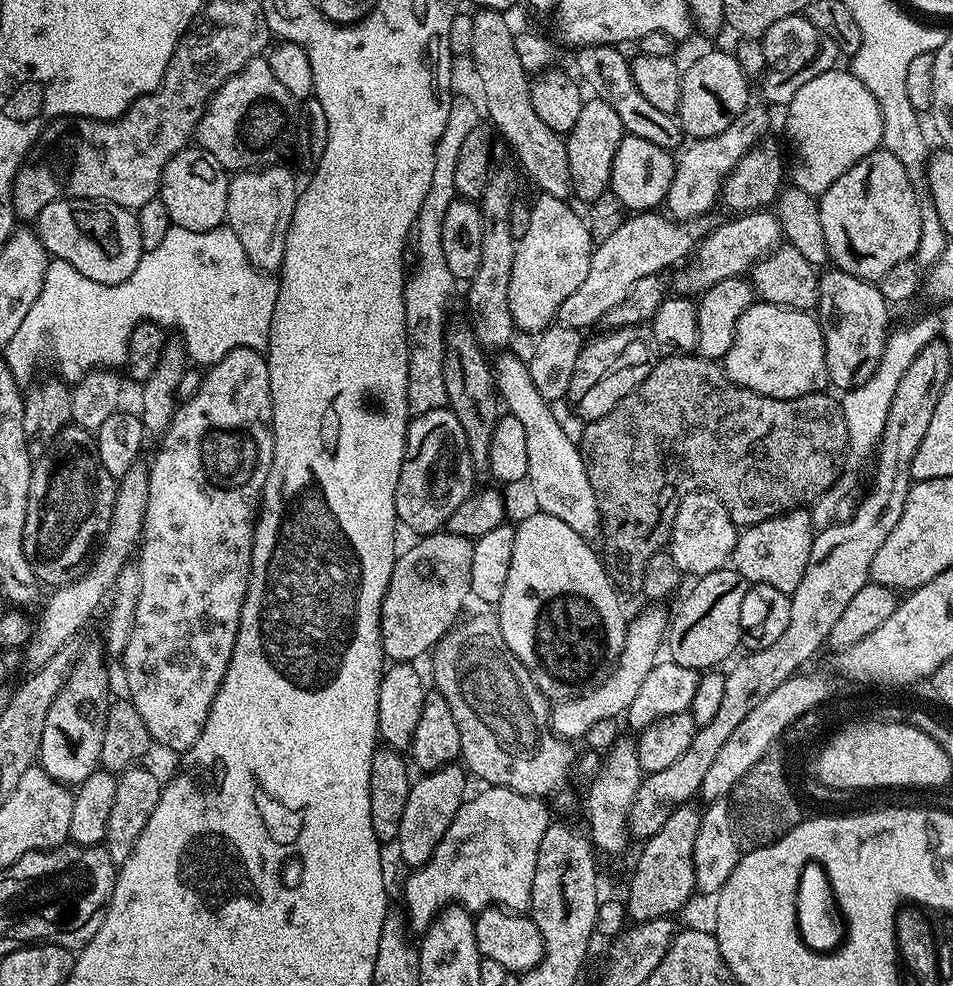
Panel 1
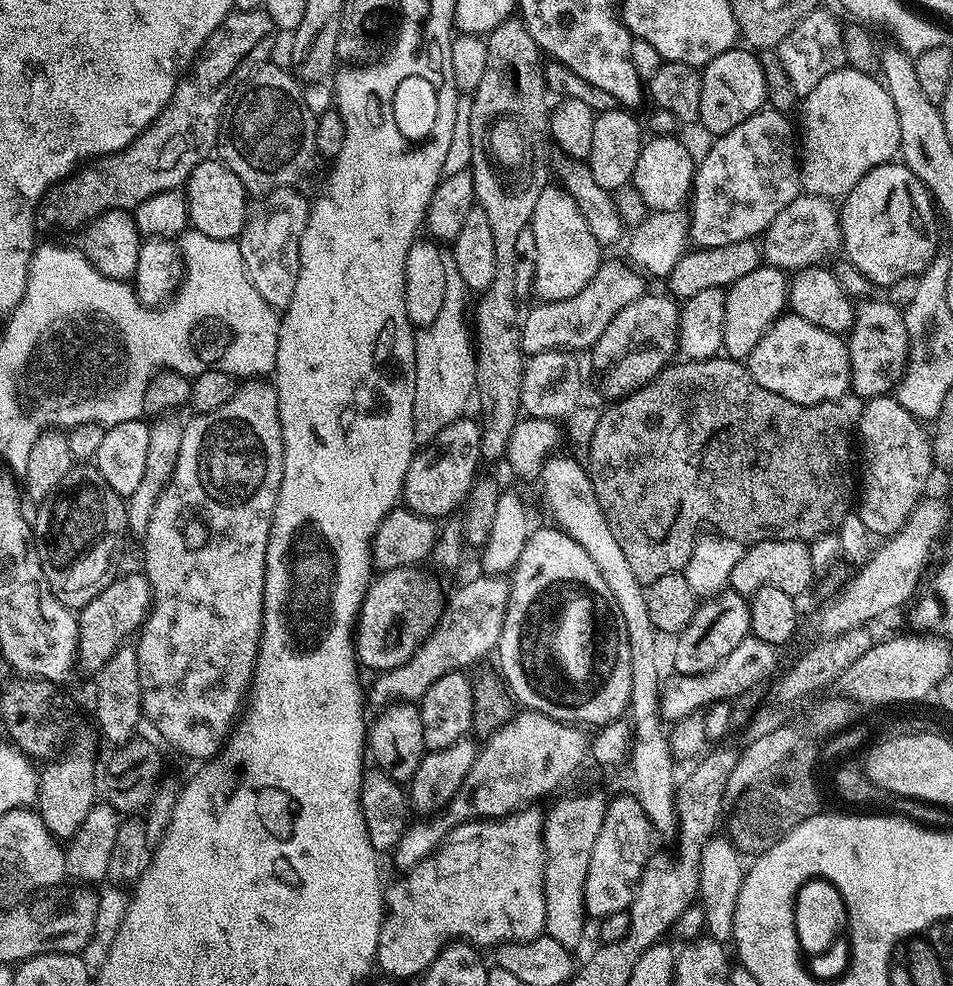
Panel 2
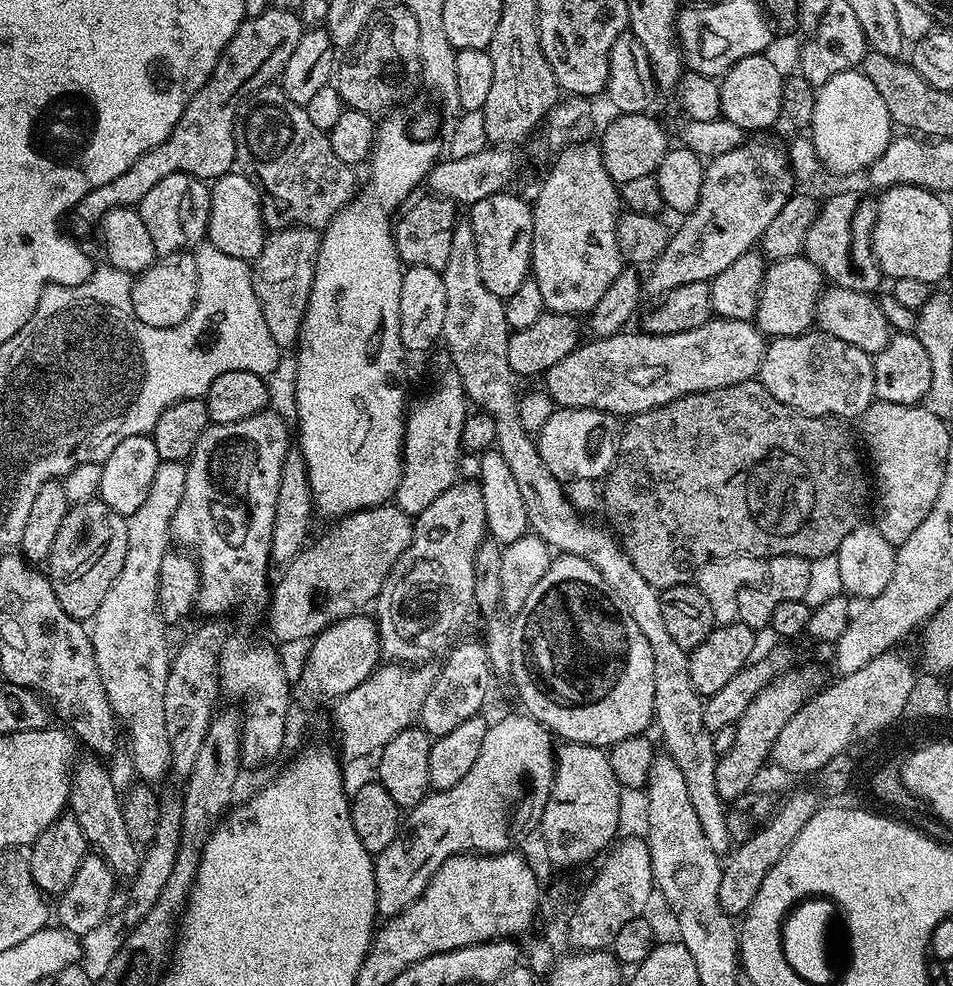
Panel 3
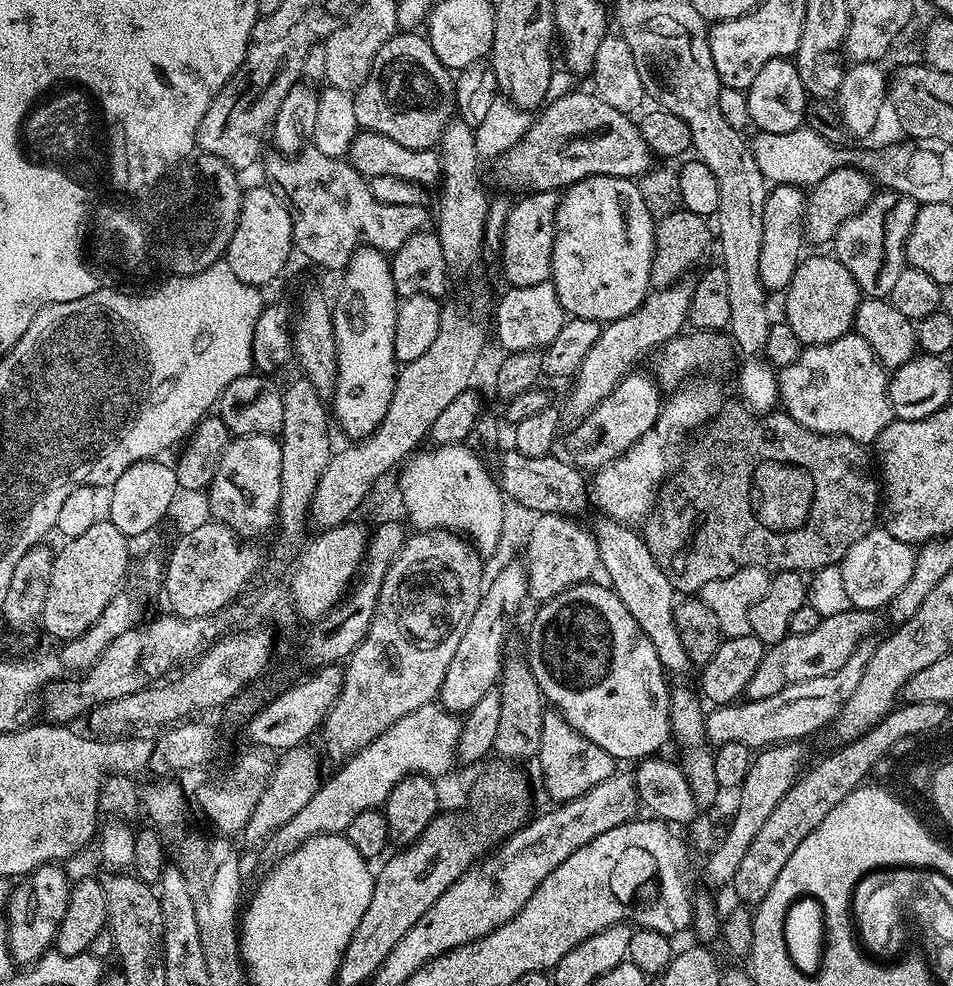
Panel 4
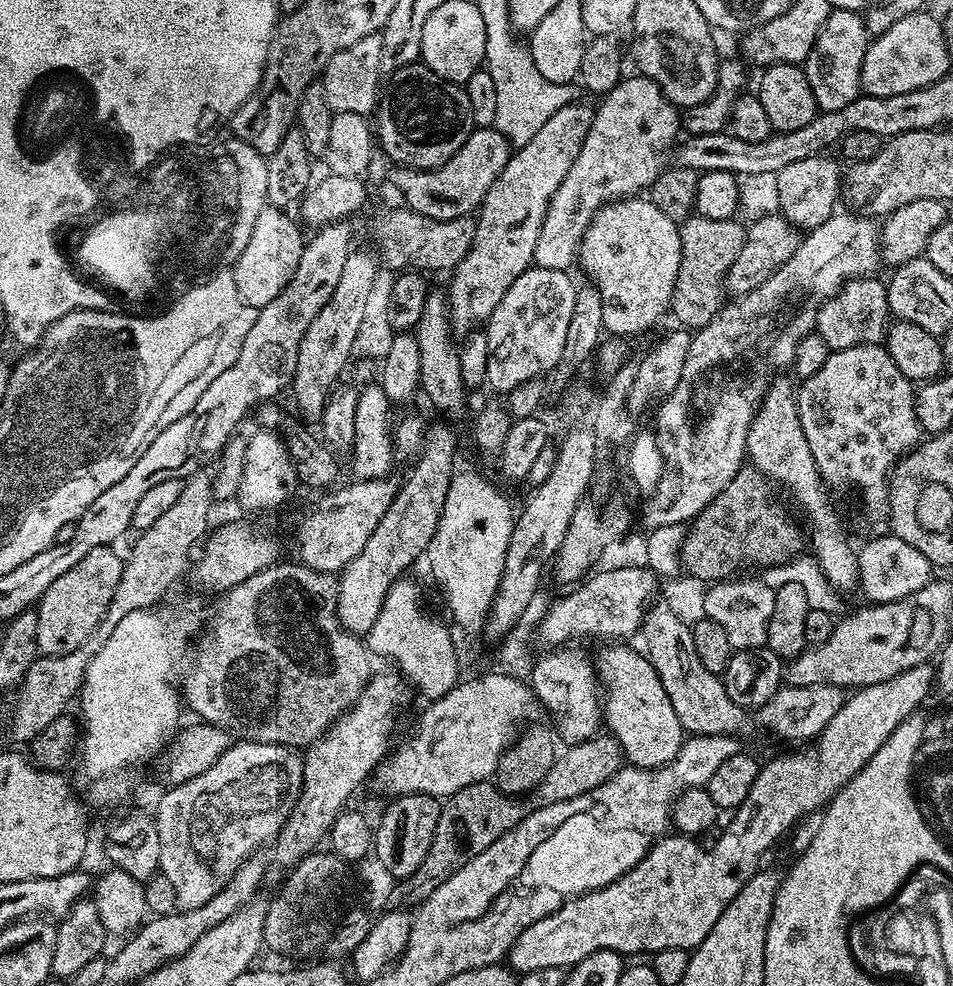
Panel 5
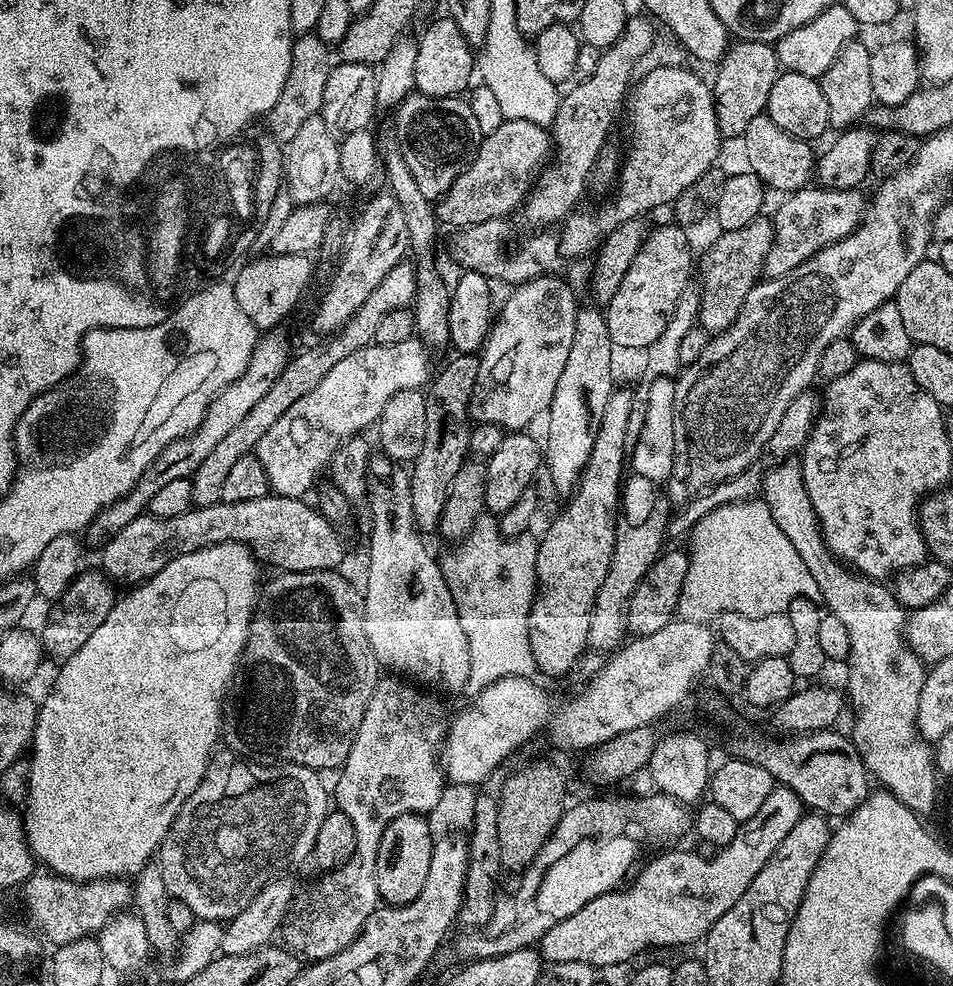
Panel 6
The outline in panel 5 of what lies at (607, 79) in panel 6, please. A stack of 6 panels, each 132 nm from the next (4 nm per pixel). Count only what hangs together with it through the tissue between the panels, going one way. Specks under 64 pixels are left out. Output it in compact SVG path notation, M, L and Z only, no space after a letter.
M573 102L562 106L562 110L555 112L550 122L546 122L546 126L542 126L542 130L538 130L538 134L534 134L530 142L519 145L509 155L502 174L498 174L494 186L490 186L475 217L474 242L466 258L462 258L462 262L458 262L458 266L451 269L452 281L449 282L448 288L446 287L448 321L451 322L453 333L457 337L467 337L473 330L479 329L490 318L490 314L494 314L494 306L502 302L506 290L514 286L516 279L526 269L533 267L534 246L538 246L538 234L542 230L550 198L554 198L554 192L558 190L558 186L562 186L562 178L566 178L570 166L574 166L574 158L578 158L578 150L582 150L593 115L594 108L591 103L588 105Z

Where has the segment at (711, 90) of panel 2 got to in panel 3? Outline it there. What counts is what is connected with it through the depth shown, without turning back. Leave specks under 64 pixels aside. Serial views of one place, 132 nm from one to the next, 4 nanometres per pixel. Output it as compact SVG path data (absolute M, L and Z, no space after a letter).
M761 54L742 58L742 62L738 62L730 71L724 73L719 81L720 97L722 98L720 115L723 119L734 122L734 126L738 126L745 134L760 134L763 128L770 127L776 119L779 121L782 116L783 86L786 76L785 73L780 73L779 66L770 57L771 55Z

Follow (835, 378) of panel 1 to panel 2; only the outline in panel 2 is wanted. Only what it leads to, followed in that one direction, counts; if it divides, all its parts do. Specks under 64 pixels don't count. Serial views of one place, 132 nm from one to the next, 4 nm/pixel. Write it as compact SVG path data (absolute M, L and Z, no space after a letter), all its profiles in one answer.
M864 298L856 304L852 331L846 336L852 371L850 392L853 397L889 395L904 377L904 367L908 365L908 335L904 313L887 299L876 299Z

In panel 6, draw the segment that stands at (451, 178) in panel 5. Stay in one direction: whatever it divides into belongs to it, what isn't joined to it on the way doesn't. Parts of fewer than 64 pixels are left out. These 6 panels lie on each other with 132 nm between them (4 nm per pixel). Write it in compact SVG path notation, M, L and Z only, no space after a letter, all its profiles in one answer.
M504 120L494 134L481 139L468 169L458 177L454 186L450 186L450 190L446 190L444 196L435 201L437 220L441 225L449 224L452 230L459 230L478 222L490 222L490 218L511 217L511 212L515 208L517 211L528 199L553 152L552 137L545 125Z

